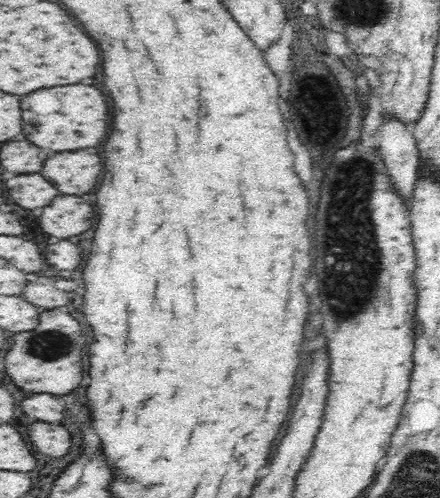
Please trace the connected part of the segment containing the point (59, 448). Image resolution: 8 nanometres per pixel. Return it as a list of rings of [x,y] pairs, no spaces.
[[[38,421],[28,427],[28,435],[38,451],[52,457],[62,457],[72,449],[72,433],[64,425]]]

